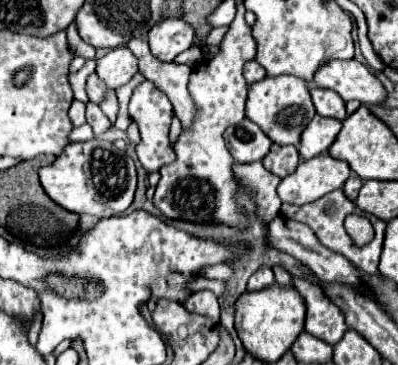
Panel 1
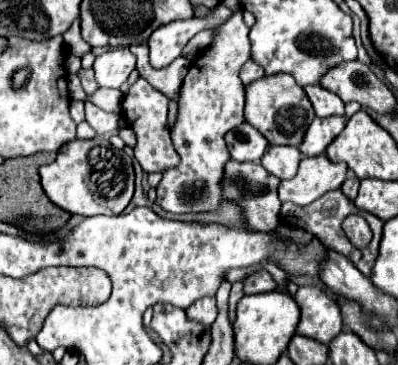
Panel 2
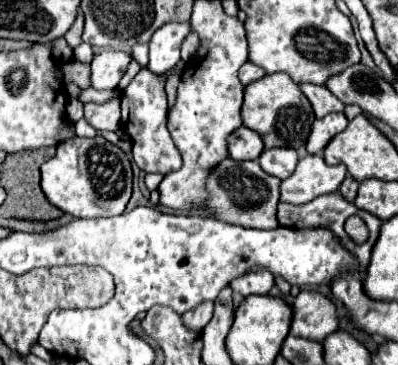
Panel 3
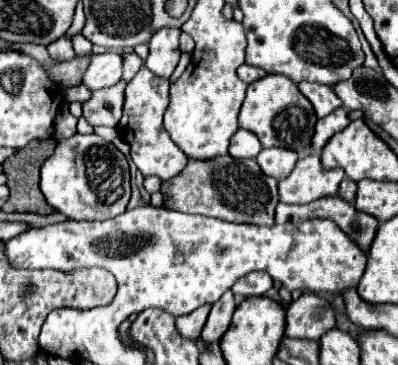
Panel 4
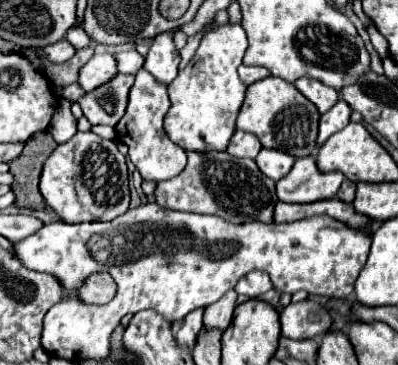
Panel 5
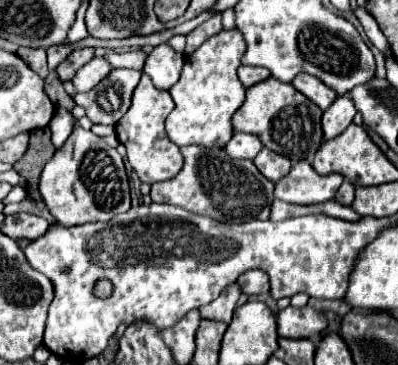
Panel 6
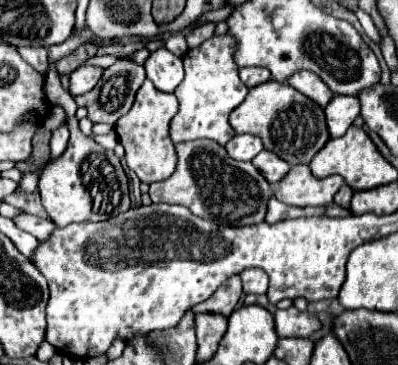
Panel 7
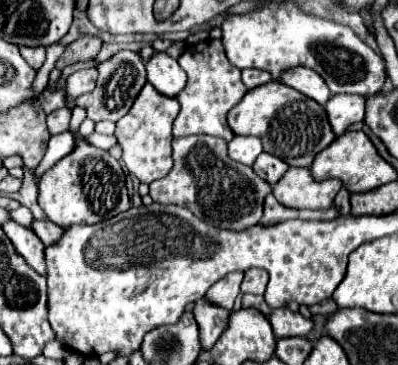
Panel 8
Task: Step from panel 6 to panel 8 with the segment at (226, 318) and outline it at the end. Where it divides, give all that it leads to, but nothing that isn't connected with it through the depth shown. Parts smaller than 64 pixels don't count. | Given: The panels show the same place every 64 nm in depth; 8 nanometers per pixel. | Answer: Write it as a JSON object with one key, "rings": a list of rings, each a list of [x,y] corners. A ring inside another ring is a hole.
{"rings":[[[230,272],[224,280],[216,282],[208,294],[206,294],[206,302],[208,304],[220,304],[220,308],[224,310],[232,310],[236,296],[240,294],[240,284],[242,284],[242,272]]]}

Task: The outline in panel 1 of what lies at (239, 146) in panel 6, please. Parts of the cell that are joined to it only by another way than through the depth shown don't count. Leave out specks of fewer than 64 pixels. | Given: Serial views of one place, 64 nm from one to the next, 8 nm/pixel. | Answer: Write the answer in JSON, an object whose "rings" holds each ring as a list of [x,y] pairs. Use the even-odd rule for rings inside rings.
{"rings":[[[244,118],[240,124],[226,128],[224,140],[236,162],[262,160],[272,146],[272,140],[262,132],[262,128],[248,118]]]}

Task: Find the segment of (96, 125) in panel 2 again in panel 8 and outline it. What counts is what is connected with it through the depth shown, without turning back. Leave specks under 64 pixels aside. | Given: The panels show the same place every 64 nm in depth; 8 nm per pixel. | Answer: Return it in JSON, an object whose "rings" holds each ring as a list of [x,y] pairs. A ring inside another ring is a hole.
{"rings":[[[122,50],[118,54],[114,54],[110,60],[102,62],[98,66],[98,82],[96,82],[96,88],[88,94],[82,94],[78,96],[74,102],[76,106],[82,106],[86,108],[88,112],[88,118],[94,120],[94,122],[100,122],[100,120],[110,120],[110,122],[118,122],[124,114],[128,114],[128,110],[132,108],[138,92],[142,90],[142,86],[146,84],[146,70],[144,70],[144,62],[142,58],[136,54],[136,52],[130,52],[130,50]]]}

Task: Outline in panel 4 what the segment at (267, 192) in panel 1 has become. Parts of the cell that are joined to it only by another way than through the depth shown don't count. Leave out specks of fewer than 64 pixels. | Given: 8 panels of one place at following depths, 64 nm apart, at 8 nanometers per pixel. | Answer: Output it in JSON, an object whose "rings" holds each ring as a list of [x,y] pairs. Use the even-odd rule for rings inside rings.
{"rings":[[[218,156],[214,160],[192,160],[172,180],[162,184],[164,206],[186,214],[204,214],[238,224],[274,224],[274,210],[278,204],[278,180],[266,176],[256,160],[236,160],[232,156]]]}

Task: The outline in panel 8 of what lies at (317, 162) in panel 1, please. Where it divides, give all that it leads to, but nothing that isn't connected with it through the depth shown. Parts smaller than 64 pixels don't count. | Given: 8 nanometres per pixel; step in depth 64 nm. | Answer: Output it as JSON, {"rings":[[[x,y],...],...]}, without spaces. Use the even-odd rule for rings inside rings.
{"rings":[[[290,168],[280,182],[274,186],[274,196],[280,204],[288,208],[310,208],[322,210],[330,208],[334,196],[342,188],[342,182],[336,178],[330,180],[314,180],[308,168]]]}

